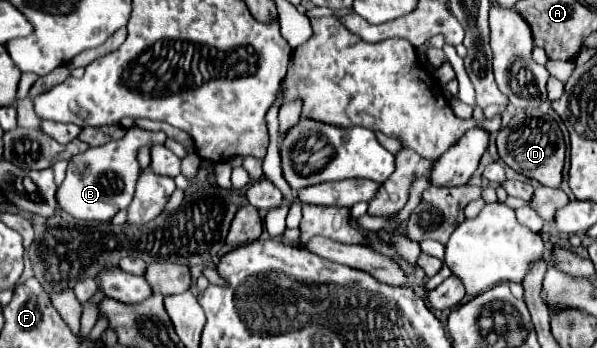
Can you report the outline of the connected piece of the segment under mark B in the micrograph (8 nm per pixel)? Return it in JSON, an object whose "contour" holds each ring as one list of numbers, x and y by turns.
{"contour":[[138,127,127,129,121,140,111,140,103,146,89,148,69,160,67,176,57,186,57,202,61,210,79,220,111,220,119,210,127,208,133,200,137,179,139,178,139,162,137,152,142,146,153,146,165,142,165,134,146,131]]}

